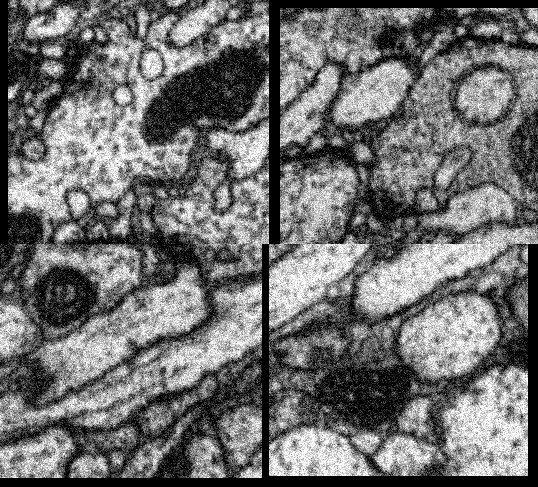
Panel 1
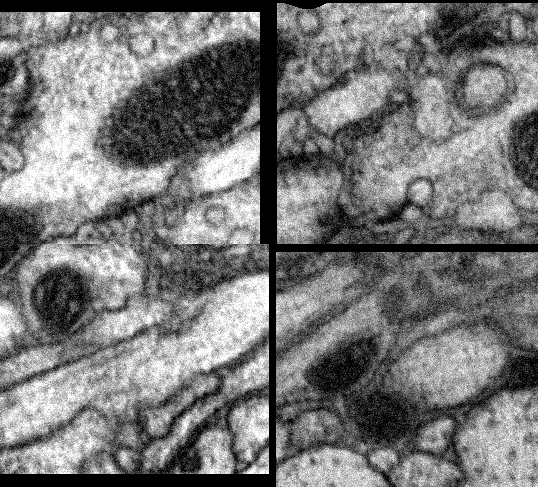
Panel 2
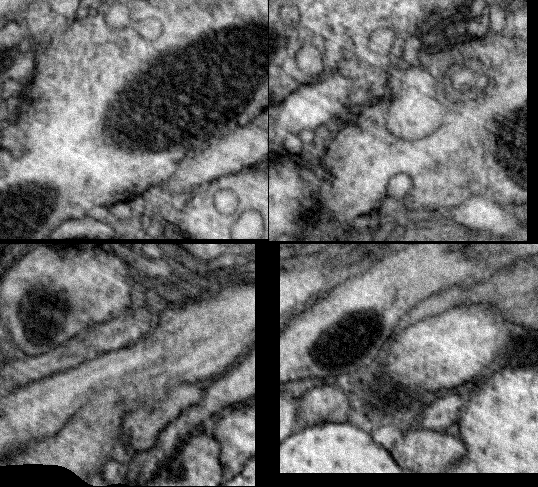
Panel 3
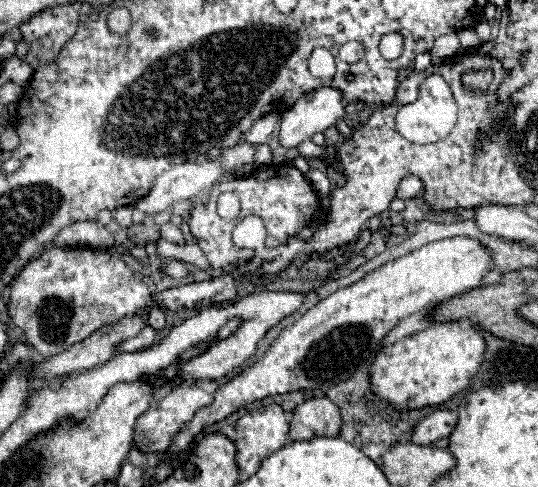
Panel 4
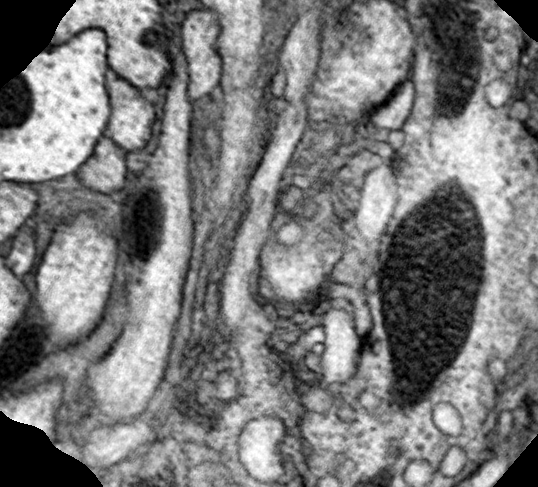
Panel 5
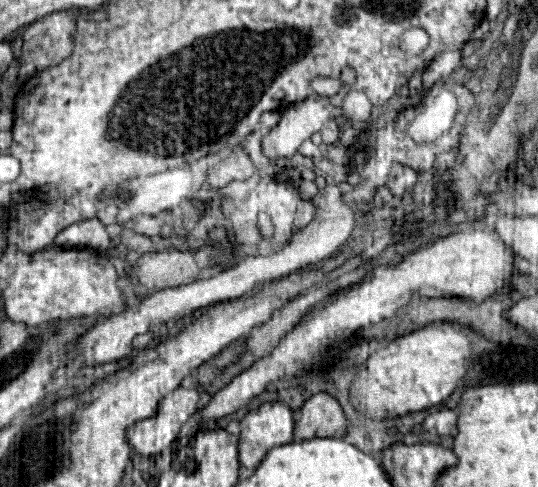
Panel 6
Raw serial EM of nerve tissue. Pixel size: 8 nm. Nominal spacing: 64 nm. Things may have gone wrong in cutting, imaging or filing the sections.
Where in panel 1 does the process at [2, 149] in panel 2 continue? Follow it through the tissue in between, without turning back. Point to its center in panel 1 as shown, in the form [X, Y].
[34, 149]

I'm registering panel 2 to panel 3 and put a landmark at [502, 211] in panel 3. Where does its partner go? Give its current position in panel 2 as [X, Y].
[521, 217]

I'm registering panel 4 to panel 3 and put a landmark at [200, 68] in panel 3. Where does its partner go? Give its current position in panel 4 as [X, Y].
[202, 73]

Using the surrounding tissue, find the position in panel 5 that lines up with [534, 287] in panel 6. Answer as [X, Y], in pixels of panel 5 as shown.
[64, 417]

